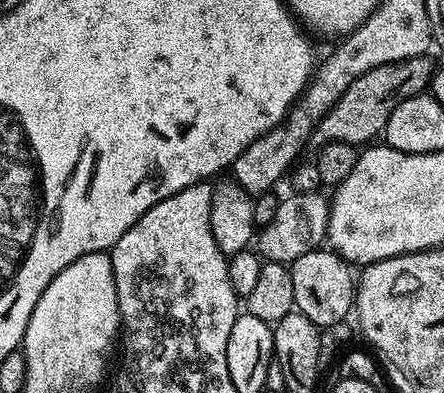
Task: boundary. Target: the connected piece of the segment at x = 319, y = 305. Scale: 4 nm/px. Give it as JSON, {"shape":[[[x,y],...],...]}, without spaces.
{"shape":[[[315,248],[304,252],[294,262],[289,263],[292,272],[292,288],[296,291],[294,305],[312,324],[320,328],[346,322],[356,306],[356,278],[345,258],[338,257],[329,248]]]}

